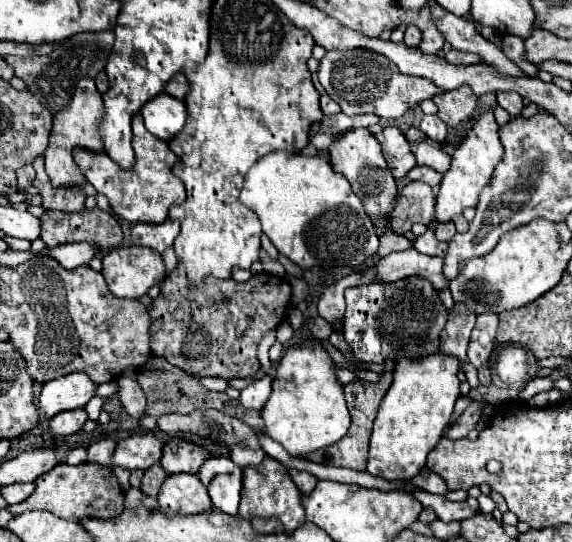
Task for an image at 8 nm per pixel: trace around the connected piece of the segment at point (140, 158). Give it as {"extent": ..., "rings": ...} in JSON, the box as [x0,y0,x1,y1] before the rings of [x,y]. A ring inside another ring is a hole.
{"extent":[73,114,185,224],"rings":[[[141,114],[133,116],[133,148],[135,148],[135,164],[131,170],[125,170],[125,172],[103,152],[97,154],[85,148],[75,148],[73,158],[77,160],[87,182],[91,182],[97,192],[109,198],[111,208],[119,218],[133,224],[137,222],[161,224],[167,220],[169,206],[181,204],[185,200],[183,182],[171,172],[171,168],[177,162],[177,156],[173,154],[173,150],[165,140],[155,138],[153,134],[147,132],[147,128],[143,126]]]}

